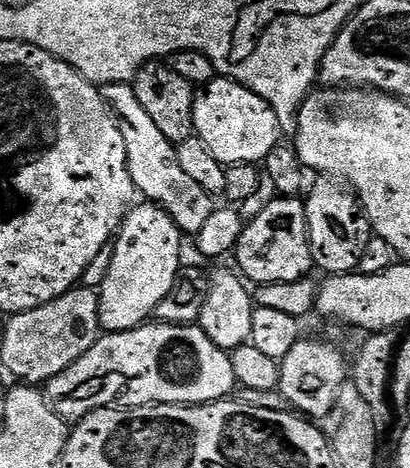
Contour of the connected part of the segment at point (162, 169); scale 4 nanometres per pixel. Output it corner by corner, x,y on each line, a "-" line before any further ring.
130,83
104,84
101,88
103,99
107,101
110,109
119,121
121,138
125,138
125,154
129,174
135,183
135,191
140,197
146,198
150,203
164,208
173,218
179,231
184,234
194,234
205,226
209,214
213,214
217,207
216,197
212,193
201,190
185,170
177,163
176,145
171,144
157,130
157,126
149,118
148,112
137,102
134,87

